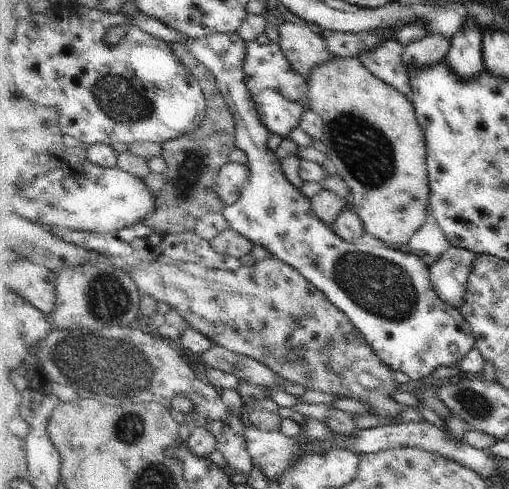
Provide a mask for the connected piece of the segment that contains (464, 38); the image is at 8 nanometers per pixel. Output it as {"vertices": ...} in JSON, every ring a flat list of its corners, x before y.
{"vertices":[[467,22,461,32,452,38,451,48,445,58,449,70,461,80,471,80,485,71,482,59,481,28]]}

